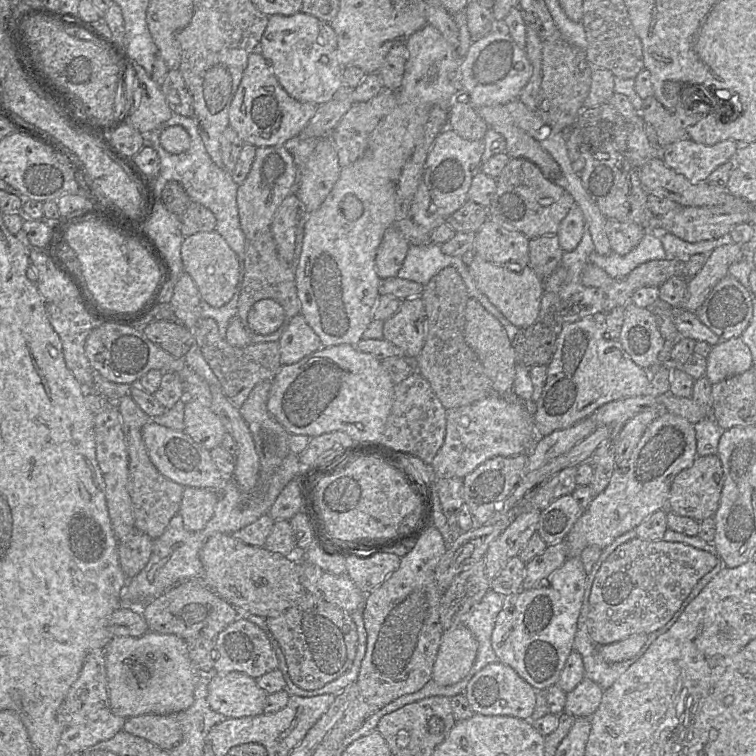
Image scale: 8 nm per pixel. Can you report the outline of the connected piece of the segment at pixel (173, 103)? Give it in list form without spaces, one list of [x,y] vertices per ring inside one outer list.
[[[169,69],[160,88],[173,113],[193,115],[192,98],[178,69]]]

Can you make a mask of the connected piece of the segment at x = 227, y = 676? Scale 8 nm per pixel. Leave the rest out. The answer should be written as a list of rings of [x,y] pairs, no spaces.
[[[242,672],[212,673],[208,676],[207,701],[212,710],[226,718],[255,716],[263,713],[267,693],[261,689],[256,680]]]

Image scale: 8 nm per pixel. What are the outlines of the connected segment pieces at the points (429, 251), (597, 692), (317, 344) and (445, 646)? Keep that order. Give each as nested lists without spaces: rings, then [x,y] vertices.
[[[433,242],[425,245],[410,244],[397,277],[415,281],[425,286],[443,268],[448,266],[456,268],[467,287],[469,297],[478,300],[490,314],[500,321],[507,332],[509,340],[512,341],[519,328],[507,320],[489,301],[487,296],[477,288],[468,266],[468,256],[447,255],[442,252],[440,245]]]
[[[584,678],[572,691],[567,692],[564,712],[574,717],[591,717],[600,705],[603,692],[594,681]]]
[[[295,315],[278,341],[282,365],[297,363],[322,347],[321,340],[304,316]]]
[[[463,624],[444,631],[432,670],[432,680],[440,686],[461,681],[472,668],[477,649],[477,640]]]

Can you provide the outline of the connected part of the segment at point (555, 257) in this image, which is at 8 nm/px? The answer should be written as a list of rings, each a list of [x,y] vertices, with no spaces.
[[[557,234],[529,240],[529,265],[541,279],[550,276],[561,265],[563,253]]]

